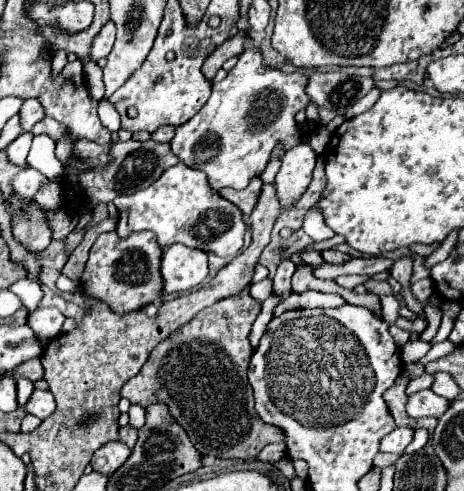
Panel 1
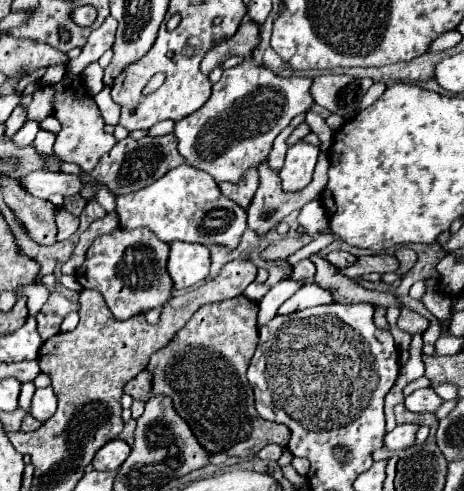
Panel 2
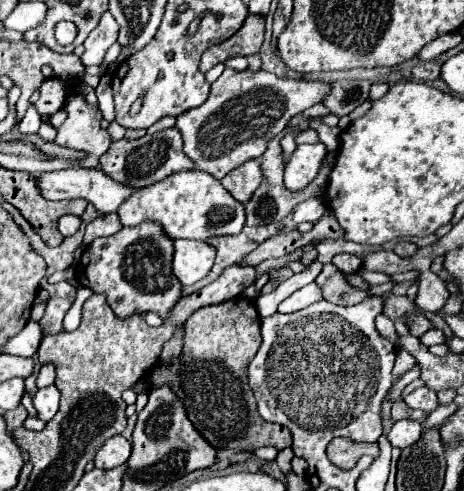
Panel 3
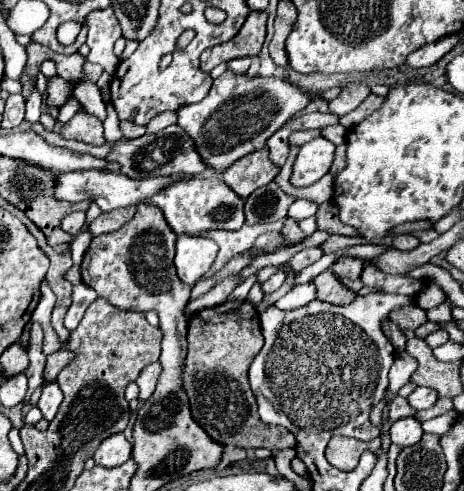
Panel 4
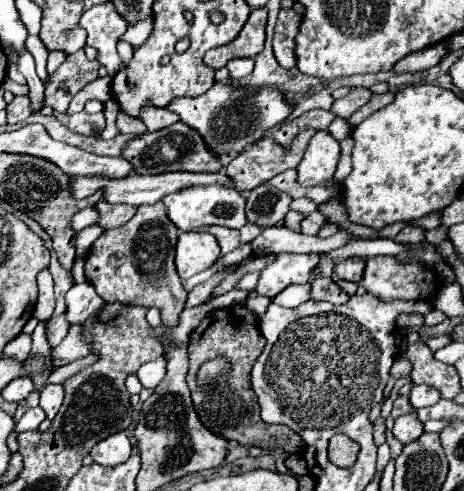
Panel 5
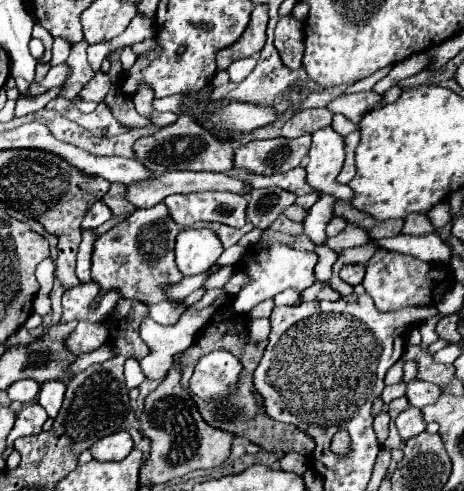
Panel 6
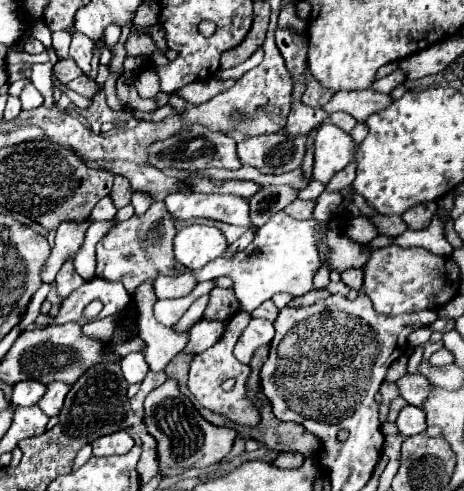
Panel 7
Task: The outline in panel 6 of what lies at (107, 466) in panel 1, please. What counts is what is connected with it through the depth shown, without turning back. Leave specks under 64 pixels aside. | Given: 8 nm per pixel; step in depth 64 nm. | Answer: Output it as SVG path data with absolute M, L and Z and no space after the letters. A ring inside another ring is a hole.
M116 432L116 434L110 434L110 436L104 436L100 438L92 448L92 456L94 460L100 460L100 462L106 462L106 460L124 460L130 450L132 450L134 442L130 438L128 432Z

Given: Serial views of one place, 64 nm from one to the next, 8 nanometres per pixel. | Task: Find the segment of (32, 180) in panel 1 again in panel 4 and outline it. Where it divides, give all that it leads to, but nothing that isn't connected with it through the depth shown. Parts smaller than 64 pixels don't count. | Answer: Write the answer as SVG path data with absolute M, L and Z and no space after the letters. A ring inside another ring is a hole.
M84 170L84 172L58 172L58 188L56 188L56 198L68 200L68 202L82 202L82 200L94 200L102 212L122 208L122 206L132 206L148 200L148 196L154 196L160 192L160 188L168 188L168 184L174 184L176 180L184 180L186 176L158 176L158 178L148 178L148 180L132 180L124 174L116 172L106 172L106 170Z

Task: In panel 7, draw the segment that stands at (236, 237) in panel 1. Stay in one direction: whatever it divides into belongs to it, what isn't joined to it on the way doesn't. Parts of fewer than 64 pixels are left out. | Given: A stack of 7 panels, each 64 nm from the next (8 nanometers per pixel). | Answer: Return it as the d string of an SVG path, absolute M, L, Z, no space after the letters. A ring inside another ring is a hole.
M170 194L166 200L166 208L174 218L212 218L220 222L228 222L232 226L250 228L252 220L248 220L248 202L240 196L232 194Z

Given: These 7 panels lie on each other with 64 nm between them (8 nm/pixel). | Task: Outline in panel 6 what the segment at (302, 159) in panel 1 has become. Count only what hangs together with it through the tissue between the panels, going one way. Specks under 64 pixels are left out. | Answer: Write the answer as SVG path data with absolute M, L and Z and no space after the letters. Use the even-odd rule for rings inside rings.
M332 126L316 130L312 134L312 146L308 152L310 160L306 164L306 180L314 190L332 194L338 200L352 202L353 190L336 182L336 176L344 166L344 158L346 158L344 146L346 146L344 136L338 134Z

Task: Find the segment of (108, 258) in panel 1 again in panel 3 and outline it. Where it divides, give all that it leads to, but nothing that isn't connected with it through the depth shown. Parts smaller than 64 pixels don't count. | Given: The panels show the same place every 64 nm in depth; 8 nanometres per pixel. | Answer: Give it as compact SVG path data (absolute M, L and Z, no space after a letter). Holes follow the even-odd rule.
M146 220L136 228L122 228L112 236L96 238L88 244L76 276L82 286L92 288L96 294L104 294L118 316L142 314L142 308L148 308L162 320L168 320L172 308L184 296L182 286L172 272L172 256L174 240L168 240L152 220Z

